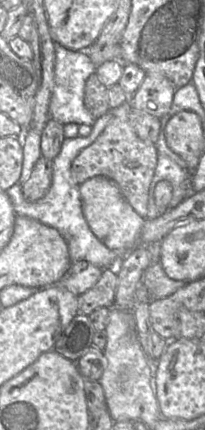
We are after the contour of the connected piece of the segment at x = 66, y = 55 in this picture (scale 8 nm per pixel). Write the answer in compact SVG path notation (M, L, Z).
M55 42L55 80L49 106L49 118L62 124L76 123L93 126L95 117L84 103L85 83L95 73L96 65L83 51L74 51Z

